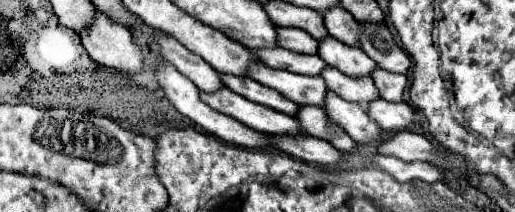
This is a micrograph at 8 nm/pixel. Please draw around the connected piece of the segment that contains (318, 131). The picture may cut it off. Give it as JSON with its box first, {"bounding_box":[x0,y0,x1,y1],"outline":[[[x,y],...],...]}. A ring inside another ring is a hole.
{"bounding_box":[296,106,358,152],"outline":[[[300,106],[300,114],[296,114],[296,120],[302,122],[302,130],[308,136],[326,140],[342,152],[352,152],[358,148],[358,144],[318,106]]]}

